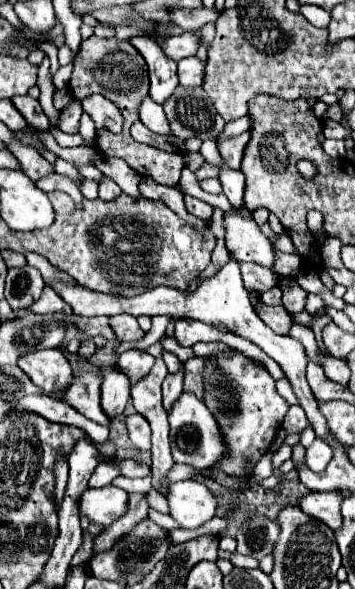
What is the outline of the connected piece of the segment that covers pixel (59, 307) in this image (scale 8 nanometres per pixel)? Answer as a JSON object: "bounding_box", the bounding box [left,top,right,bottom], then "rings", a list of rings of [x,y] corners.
{"bounding_box":[28,288,73,316],"rings":[[[45,288],[41,300],[31,304],[28,310],[35,314],[57,314],[57,312],[65,312],[69,316],[73,314],[69,304],[63,302],[63,298],[55,290],[51,290],[51,288]]]}

